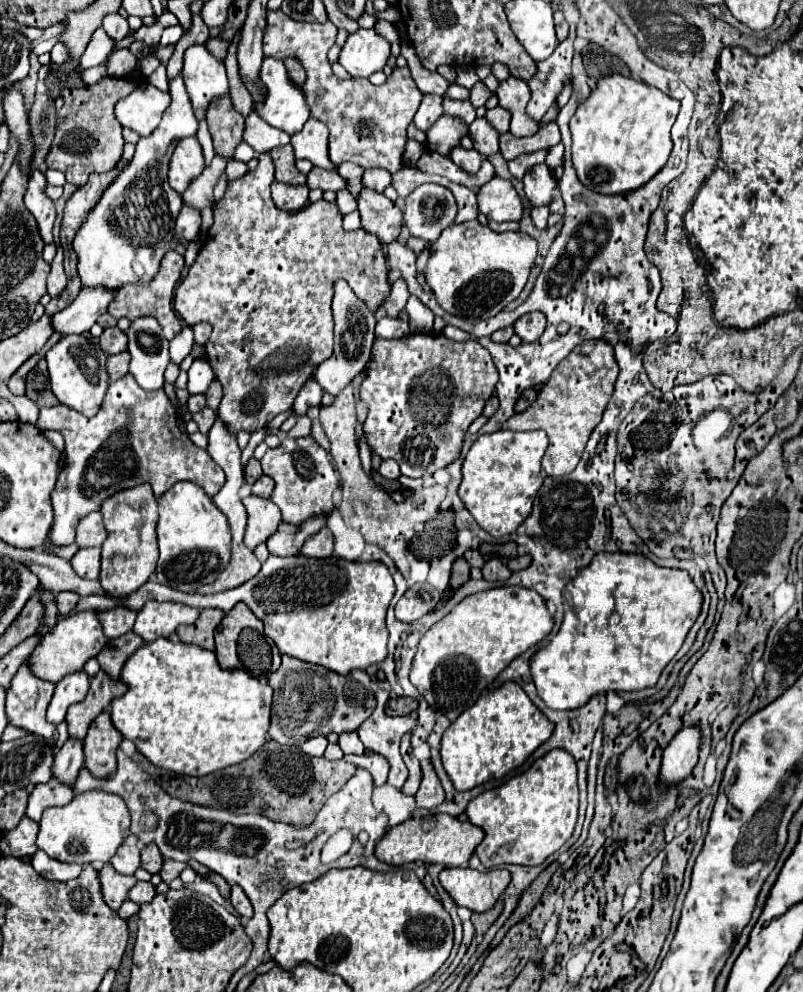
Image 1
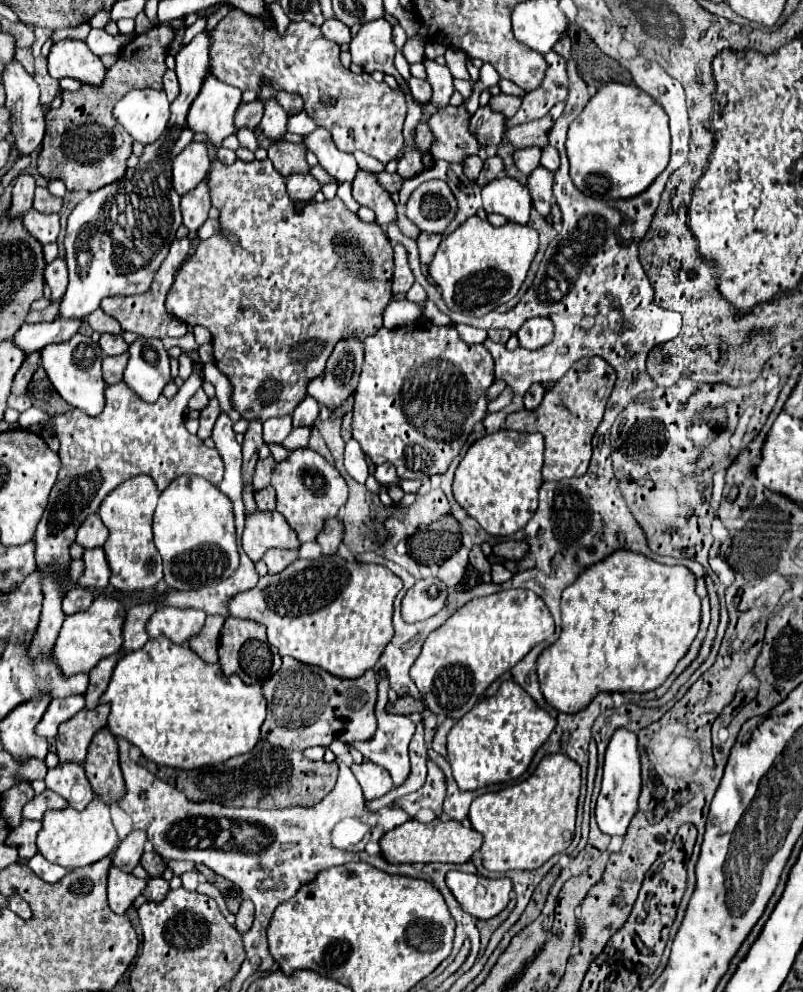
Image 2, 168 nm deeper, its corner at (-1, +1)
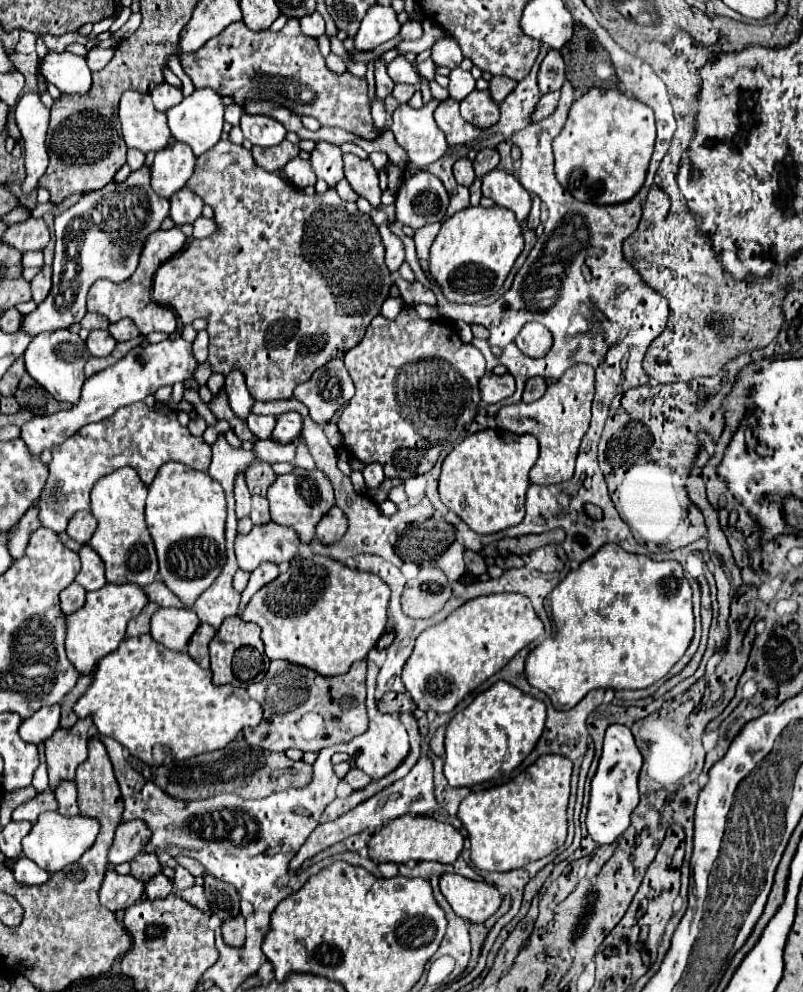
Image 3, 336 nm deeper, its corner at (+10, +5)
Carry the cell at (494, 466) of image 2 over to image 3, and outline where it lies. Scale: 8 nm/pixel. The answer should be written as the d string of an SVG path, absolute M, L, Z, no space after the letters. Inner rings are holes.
M481 430L467 436L443 460L439 476L439 498L473 532L493 534L517 526L525 516L525 492L529 470L539 456L537 438L507 430Z

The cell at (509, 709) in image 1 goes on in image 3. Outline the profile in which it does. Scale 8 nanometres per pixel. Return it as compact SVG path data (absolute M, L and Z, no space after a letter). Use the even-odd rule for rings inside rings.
M503 680L495 682L489 690L481 692L465 710L457 712L447 726L445 778L447 778L449 786L475 786L475 784L481 784L487 780L509 776L533 752L533 748L543 732L543 726L545 726L545 704L539 698L535 698Z

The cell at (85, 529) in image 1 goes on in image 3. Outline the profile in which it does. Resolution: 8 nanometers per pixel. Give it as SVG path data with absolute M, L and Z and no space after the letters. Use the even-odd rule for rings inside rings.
M81 510L77 512L71 520L69 520L69 526L67 526L67 534L77 540L79 544L87 544L93 536L97 528L97 520L95 516L91 514L91 510Z

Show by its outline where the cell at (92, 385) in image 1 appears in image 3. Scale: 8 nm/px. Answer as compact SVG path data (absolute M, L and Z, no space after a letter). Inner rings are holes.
M57 330L53 334L39 334L31 340L27 346L23 358L25 358L25 370L27 374L39 382L55 400L59 402L71 402L77 404L81 396L81 388L85 382L83 366L89 358L89 350L85 342L79 338L79 334L73 334L69 330Z

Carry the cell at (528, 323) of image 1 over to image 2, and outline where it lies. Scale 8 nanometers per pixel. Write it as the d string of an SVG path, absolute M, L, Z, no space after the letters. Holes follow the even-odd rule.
M530 318L516 332L520 346L528 348L528 350L546 346L552 340L552 334L554 334L554 326L548 318Z

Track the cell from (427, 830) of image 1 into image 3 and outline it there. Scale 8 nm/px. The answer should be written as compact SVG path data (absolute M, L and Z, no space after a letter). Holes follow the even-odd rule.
M403 814L389 824L381 828L381 832L373 834L369 840L369 858L375 862L395 862L395 864L405 864L411 860L423 862L423 860L433 860L441 864L453 864L457 856L463 850L463 836L459 830L455 830L451 824L439 822L429 816L413 816L413 814Z

